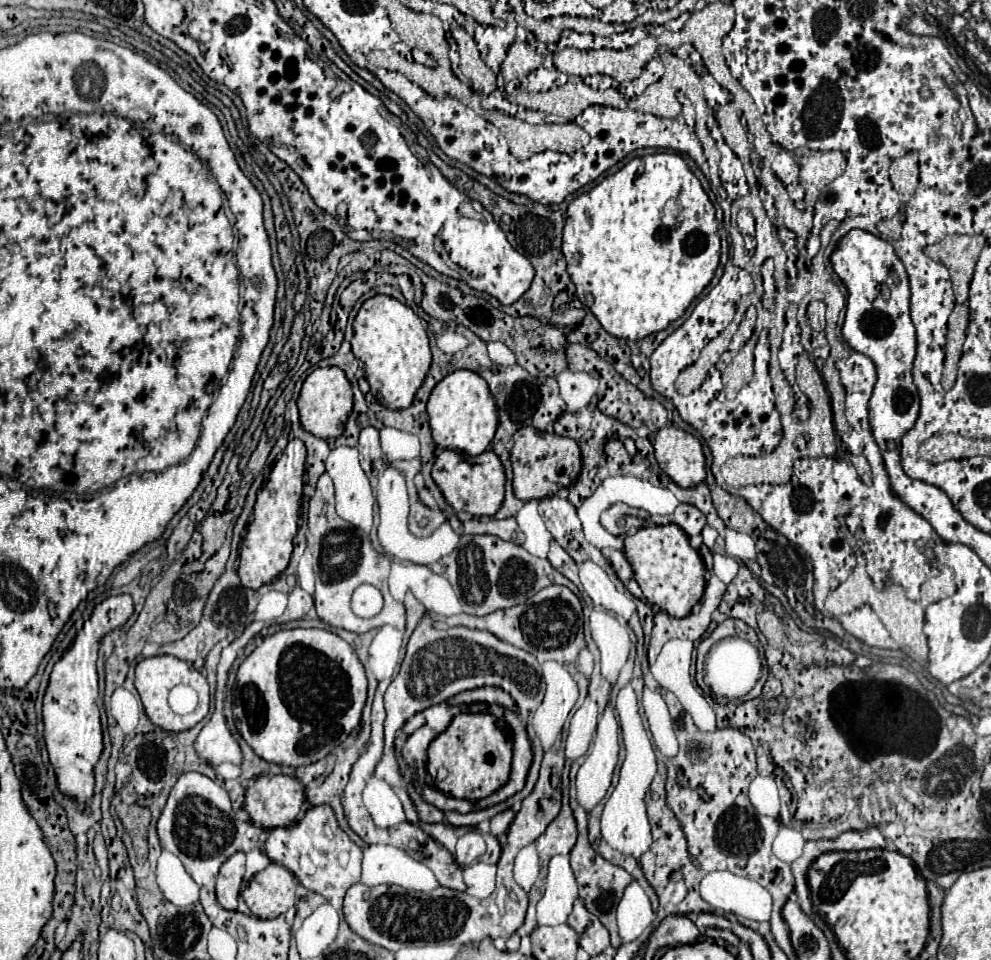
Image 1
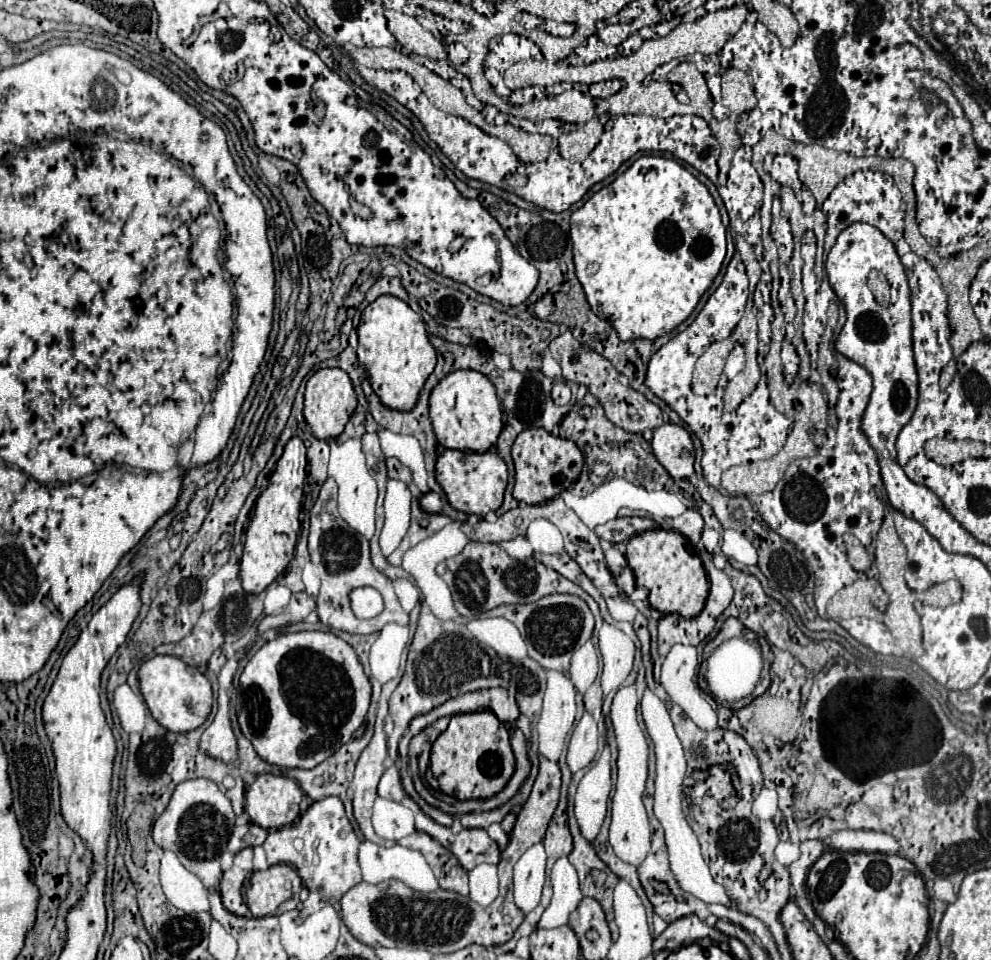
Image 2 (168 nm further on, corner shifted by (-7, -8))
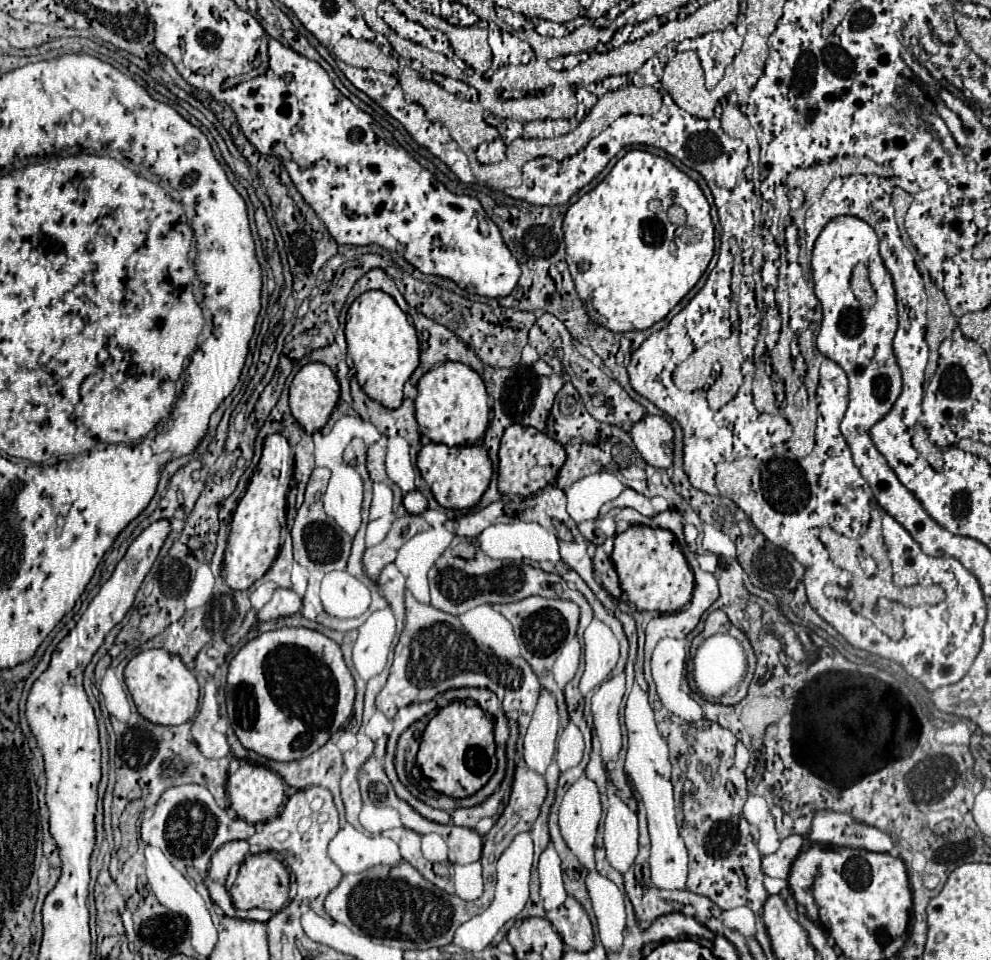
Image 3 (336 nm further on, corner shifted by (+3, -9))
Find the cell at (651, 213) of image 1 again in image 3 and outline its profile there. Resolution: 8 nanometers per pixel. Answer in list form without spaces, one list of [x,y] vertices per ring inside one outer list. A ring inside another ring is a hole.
[[[643,150],[627,152],[597,188],[571,204],[563,220],[569,272],[581,302],[591,314],[591,320],[609,332],[647,330],[655,322],[663,320],[697,284],[713,258],[715,226],[710,210],[709,202],[697,182],[673,166],[667,158],[653,156]],[[673,204],[681,206],[687,214],[683,226],[669,222],[667,212]]]

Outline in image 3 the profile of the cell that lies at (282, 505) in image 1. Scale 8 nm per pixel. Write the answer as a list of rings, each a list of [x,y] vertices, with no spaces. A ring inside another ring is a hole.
[[[273,434],[265,438],[263,456],[253,472],[247,492],[237,504],[231,520],[231,532],[227,540],[223,578],[233,590],[251,588],[273,564],[281,546],[281,528],[285,526],[285,506],[289,480],[293,476],[293,452],[285,436]]]

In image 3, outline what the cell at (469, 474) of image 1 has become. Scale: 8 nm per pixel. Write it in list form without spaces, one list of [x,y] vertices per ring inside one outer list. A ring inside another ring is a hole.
[[[429,442],[419,452],[417,468],[419,468],[423,480],[429,484],[435,500],[443,508],[451,508],[451,510],[475,508],[479,504],[481,496],[485,494],[485,490],[491,482],[491,474],[493,474],[491,460],[485,454],[485,448],[481,444],[449,448],[445,444]]]

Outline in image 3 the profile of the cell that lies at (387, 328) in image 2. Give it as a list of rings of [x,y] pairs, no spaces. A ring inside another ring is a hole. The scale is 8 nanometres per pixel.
[[[369,290],[361,294],[347,310],[347,350],[357,370],[357,382],[363,392],[385,408],[397,408],[403,402],[403,386],[419,366],[419,340],[407,314],[397,302],[381,292]]]

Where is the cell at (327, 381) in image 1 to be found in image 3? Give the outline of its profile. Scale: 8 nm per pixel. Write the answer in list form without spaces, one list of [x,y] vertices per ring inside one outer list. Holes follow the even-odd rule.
[[[319,362],[307,364],[295,374],[295,378],[291,382],[291,388],[289,388],[291,414],[303,426],[303,430],[307,434],[313,434],[313,432],[321,430],[327,424],[327,420],[331,418],[331,412],[335,410],[335,406],[339,402],[339,394],[341,394],[341,390],[339,390],[337,376],[331,372],[329,366],[319,364]]]

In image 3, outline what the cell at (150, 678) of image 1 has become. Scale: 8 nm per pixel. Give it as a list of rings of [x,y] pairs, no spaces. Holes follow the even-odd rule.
[[[145,650],[125,666],[125,684],[143,718],[161,726],[179,726],[193,718],[199,704],[199,684],[193,672],[165,650]]]

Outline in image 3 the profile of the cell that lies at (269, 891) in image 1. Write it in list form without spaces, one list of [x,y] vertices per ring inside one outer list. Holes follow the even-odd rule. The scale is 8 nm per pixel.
[[[259,852],[255,856],[247,856],[239,868],[237,880],[231,888],[231,898],[235,908],[239,910],[251,910],[251,908],[263,908],[271,912],[279,912],[287,904],[289,896],[289,874],[287,868],[271,854],[271,852]]]

